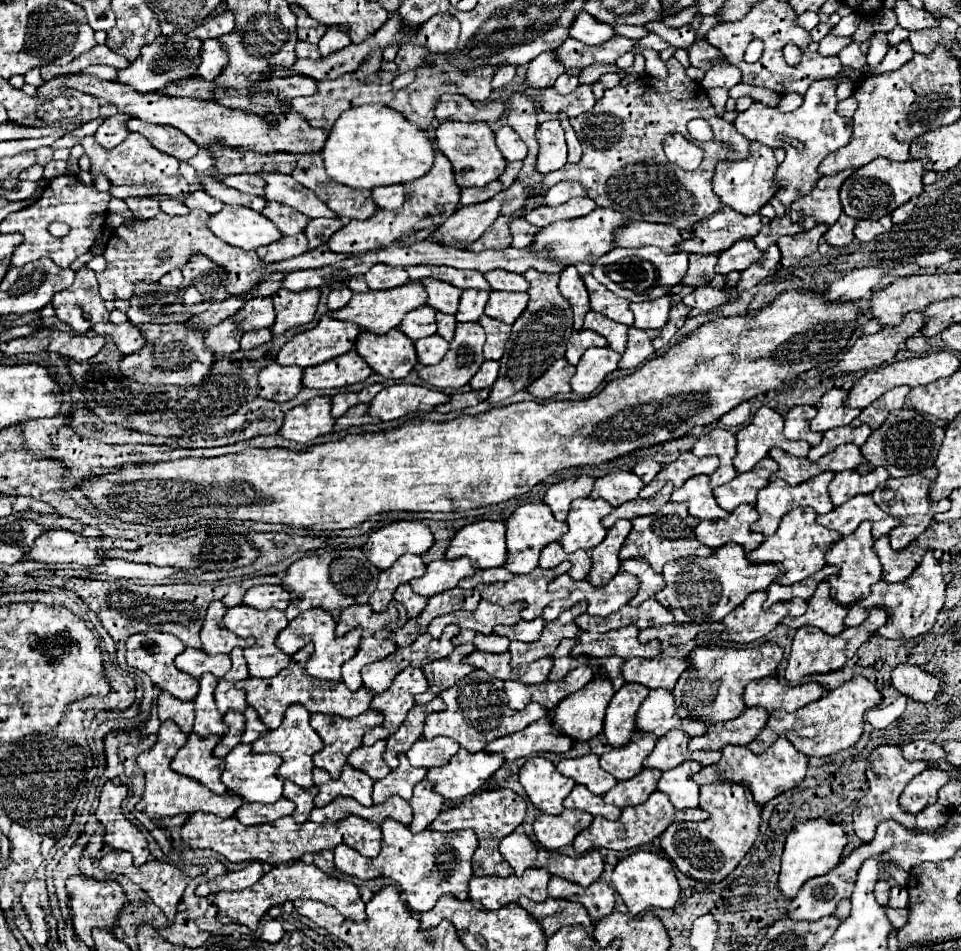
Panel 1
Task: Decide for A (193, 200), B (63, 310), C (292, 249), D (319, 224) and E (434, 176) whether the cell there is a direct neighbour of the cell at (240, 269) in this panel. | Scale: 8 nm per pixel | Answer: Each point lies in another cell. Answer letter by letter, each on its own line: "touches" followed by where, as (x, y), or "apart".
A: touches (201, 209)
B: touches (98, 287)
C: touches (278, 261)
D: touches (317, 246)
E: touches (335, 251)

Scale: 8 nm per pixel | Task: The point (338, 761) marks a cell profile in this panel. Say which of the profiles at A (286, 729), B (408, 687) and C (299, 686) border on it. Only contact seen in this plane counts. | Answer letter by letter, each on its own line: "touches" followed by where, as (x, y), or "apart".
A: touches (318, 736)
B: touches (377, 726)
C: touches (341, 716)

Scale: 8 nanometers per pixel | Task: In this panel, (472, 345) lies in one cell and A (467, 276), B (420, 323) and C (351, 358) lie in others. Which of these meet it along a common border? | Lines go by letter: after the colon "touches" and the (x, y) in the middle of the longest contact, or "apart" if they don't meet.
A: apart
B: apart
C: apart

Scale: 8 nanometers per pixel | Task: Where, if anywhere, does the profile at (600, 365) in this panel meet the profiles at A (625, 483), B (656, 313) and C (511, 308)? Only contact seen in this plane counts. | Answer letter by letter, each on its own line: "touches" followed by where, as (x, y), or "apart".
A: apart
B: apart
C: apart

